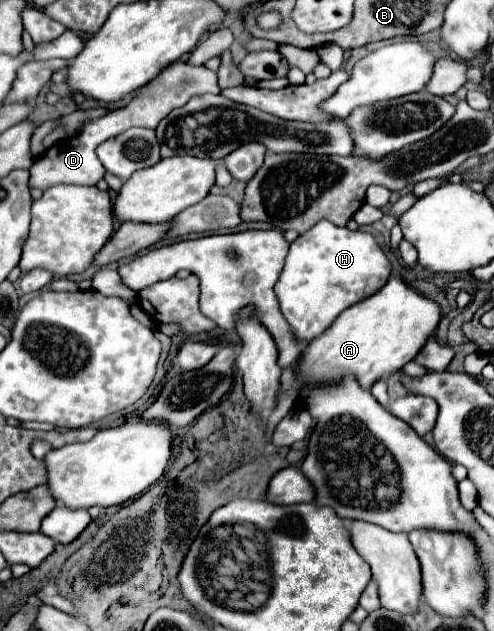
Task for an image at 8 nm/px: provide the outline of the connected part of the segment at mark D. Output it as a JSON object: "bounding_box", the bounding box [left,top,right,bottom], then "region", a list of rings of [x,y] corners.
{"bounding_box":[29,59,219,191],"region":[[[183,59],[177,61],[177,63],[171,63],[151,83],[141,87],[141,93],[135,99],[131,99],[129,105],[125,105],[121,109],[113,109],[105,117],[87,121],[81,133],[59,141],[59,145],[49,147],[41,157],[37,157],[35,163],[29,169],[29,173],[31,173],[29,187],[45,191],[47,187],[57,185],[57,183],[97,185],[97,181],[105,173],[105,167],[99,163],[99,157],[95,155],[95,149],[105,139],[115,137],[115,135],[119,135],[119,133],[123,133],[123,131],[127,131],[131,127],[155,129],[165,115],[169,115],[177,107],[183,107],[193,95],[203,95],[203,93],[219,93],[217,73],[215,71],[209,71],[203,65],[201,67],[193,67],[193,65],[185,63]]]}

